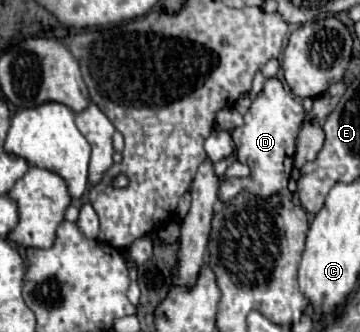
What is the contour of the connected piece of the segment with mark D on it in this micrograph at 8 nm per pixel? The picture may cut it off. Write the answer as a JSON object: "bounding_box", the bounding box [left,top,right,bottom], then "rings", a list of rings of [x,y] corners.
{"bounding_box":[219,78,305,204],"rings":[[[271,78],[265,82],[265,88],[253,100],[249,112],[245,114],[245,124],[231,132],[235,148],[237,148],[237,158],[239,162],[251,168],[251,174],[247,178],[223,180],[219,188],[219,198],[223,204],[229,204],[241,192],[267,198],[287,188],[291,168],[293,168],[293,154],[287,152],[287,146],[289,148],[295,146],[304,118],[305,110],[299,98],[285,90],[277,78]]]}

